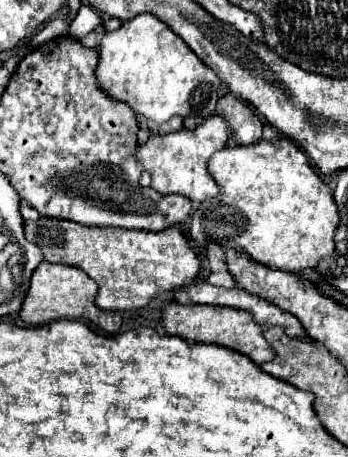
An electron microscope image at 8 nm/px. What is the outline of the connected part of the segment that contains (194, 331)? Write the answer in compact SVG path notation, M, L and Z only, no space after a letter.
M170 303L162 309L162 323L168 335L178 335L188 339L188 343L216 343L230 349L236 349L248 355L256 365L272 361L274 347L264 339L264 329L252 317L252 313L234 309L234 307L220 307L220 305L176 305Z

